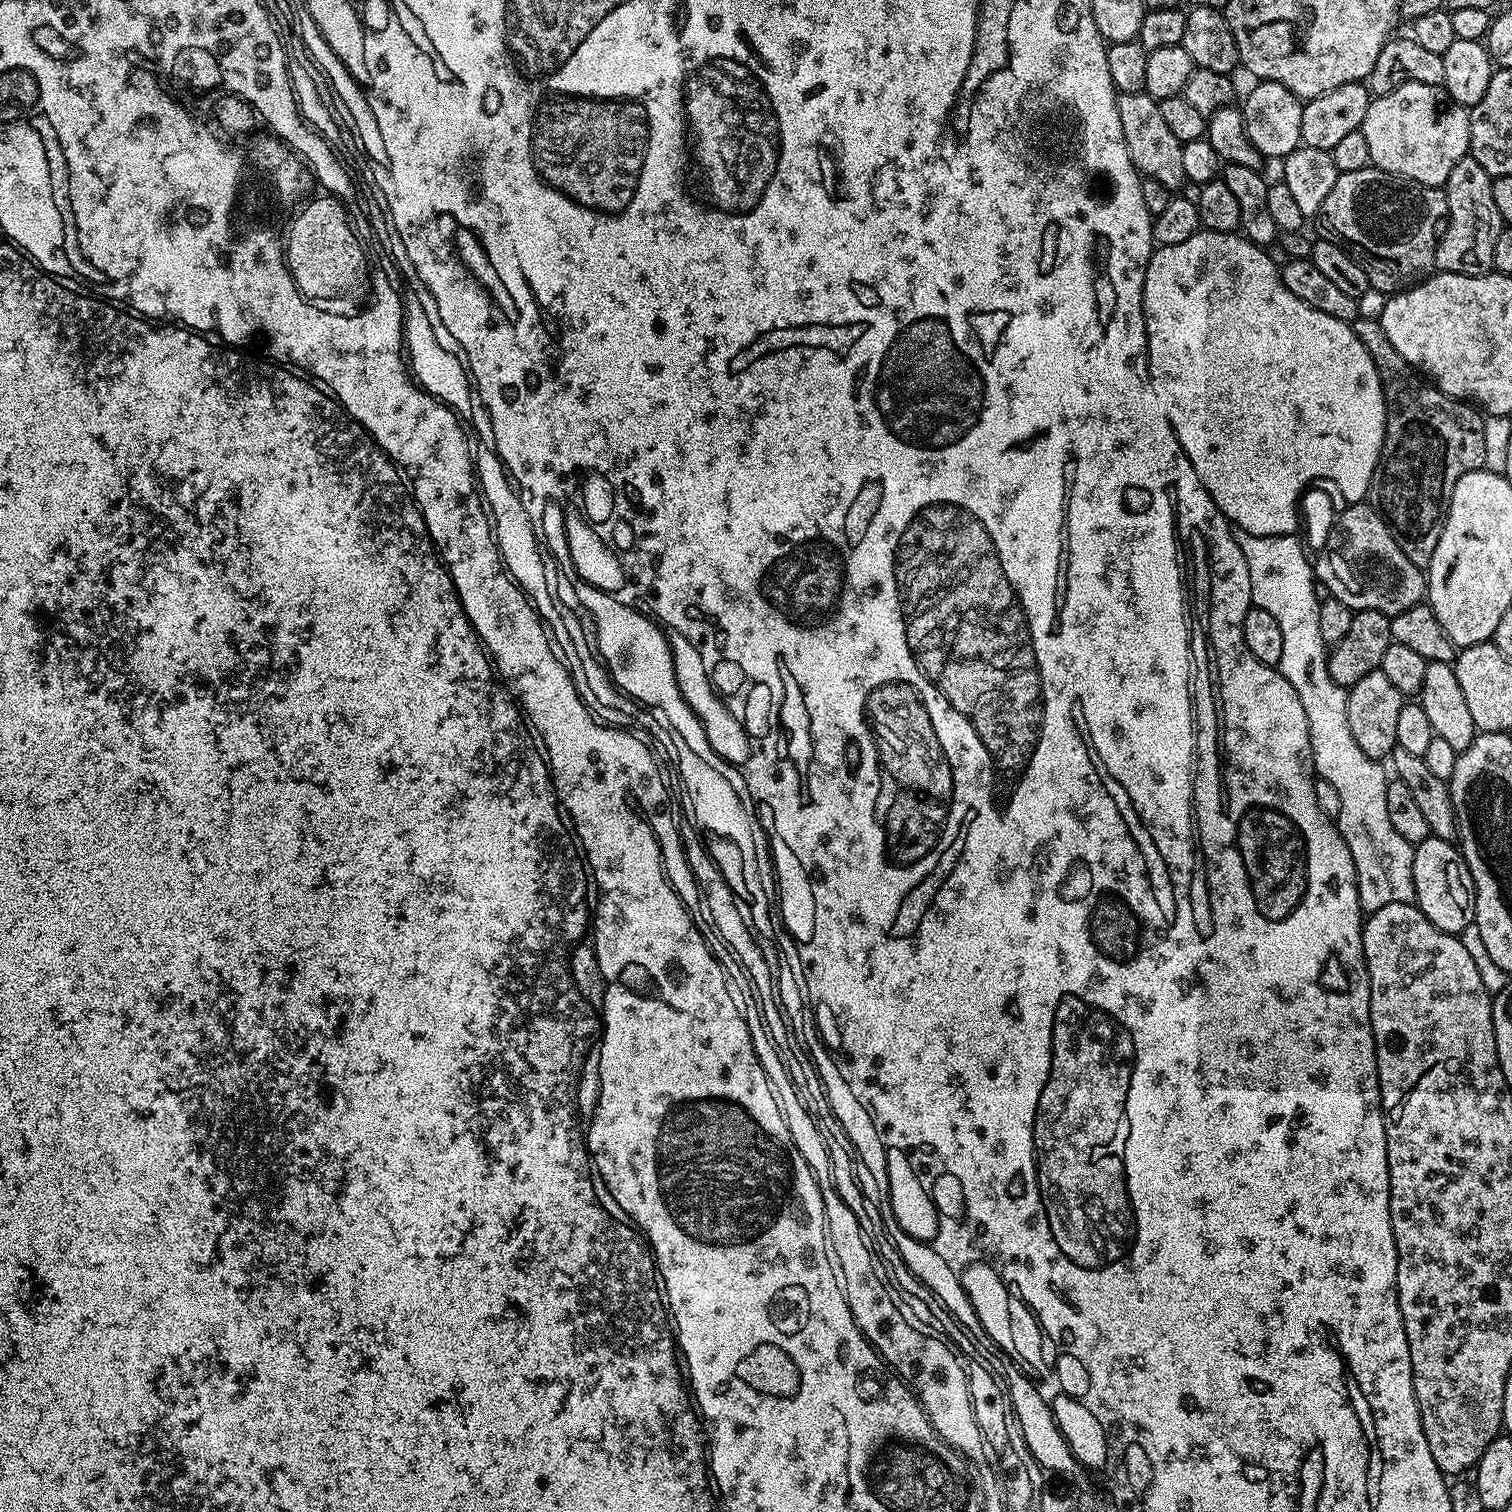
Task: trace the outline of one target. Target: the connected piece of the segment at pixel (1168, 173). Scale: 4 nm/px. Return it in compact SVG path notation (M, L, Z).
M1145 91L1126 92L1117 95L1116 105L1118 119L1122 122L1122 134L1126 138L1126 150L1137 172L1141 177L1162 182L1162 186L1167 188L1183 189L1186 184L1184 179L1186 169L1182 167L1182 144L1166 127L1166 121L1162 118L1160 101Z

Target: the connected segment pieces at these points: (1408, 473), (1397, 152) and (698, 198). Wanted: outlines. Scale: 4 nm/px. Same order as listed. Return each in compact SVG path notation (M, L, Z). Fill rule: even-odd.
M1378 322L1360 323L1353 323L1352 329L1362 346L1366 346L1366 354L1370 354L1378 370L1386 413L1384 445L1380 451L1378 466L1372 475L1372 484L1368 487L1368 496L1372 507L1377 509L1387 522L1394 542L1402 546L1402 554L1406 554L1410 562L1424 570L1427 569L1430 558L1434 558L1434 546L1438 546L1438 538L1442 538L1442 530L1448 517L1448 503L1458 478L1462 478L1462 474L1467 472L1478 472L1484 468L1484 416L1471 403L1447 396L1439 388L1421 379L1416 369L1405 362L1402 354L1398 354L1398 350L1390 346L1390 338L1386 338L1386 330L1382 330Z
M1406 82L1390 94L1373 96L1360 131L1366 134L1370 158L1375 167L1391 176L1400 176L1422 186L1447 185L1450 170L1463 156L1469 155L1469 109L1455 104L1439 84Z
M708 56L708 60L684 68L684 76L680 76L680 192L684 192L688 204L696 204L700 212L712 212L712 216L752 216L752 208L724 208L724 204L716 200L716 192L712 192L712 184L708 184L708 172L704 172L704 160L700 160L700 148L696 148L696 120L692 120L692 112L688 112L688 100L696 96L700 84L708 84L708 96L716 96L716 84L720 84L720 96L728 100L728 84L748 84L748 80L752 80L752 68L740 64L736 56Z

